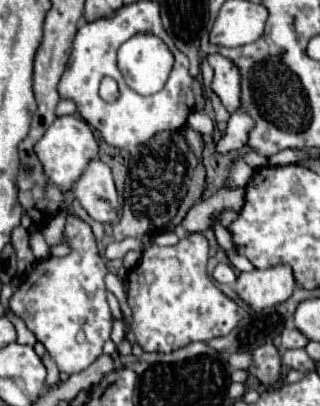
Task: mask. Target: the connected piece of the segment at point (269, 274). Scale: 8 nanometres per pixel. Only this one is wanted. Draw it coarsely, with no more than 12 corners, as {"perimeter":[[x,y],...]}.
{"perimeter":[[291,267],[239,273],[235,293],[251,309],[291,297]]}

